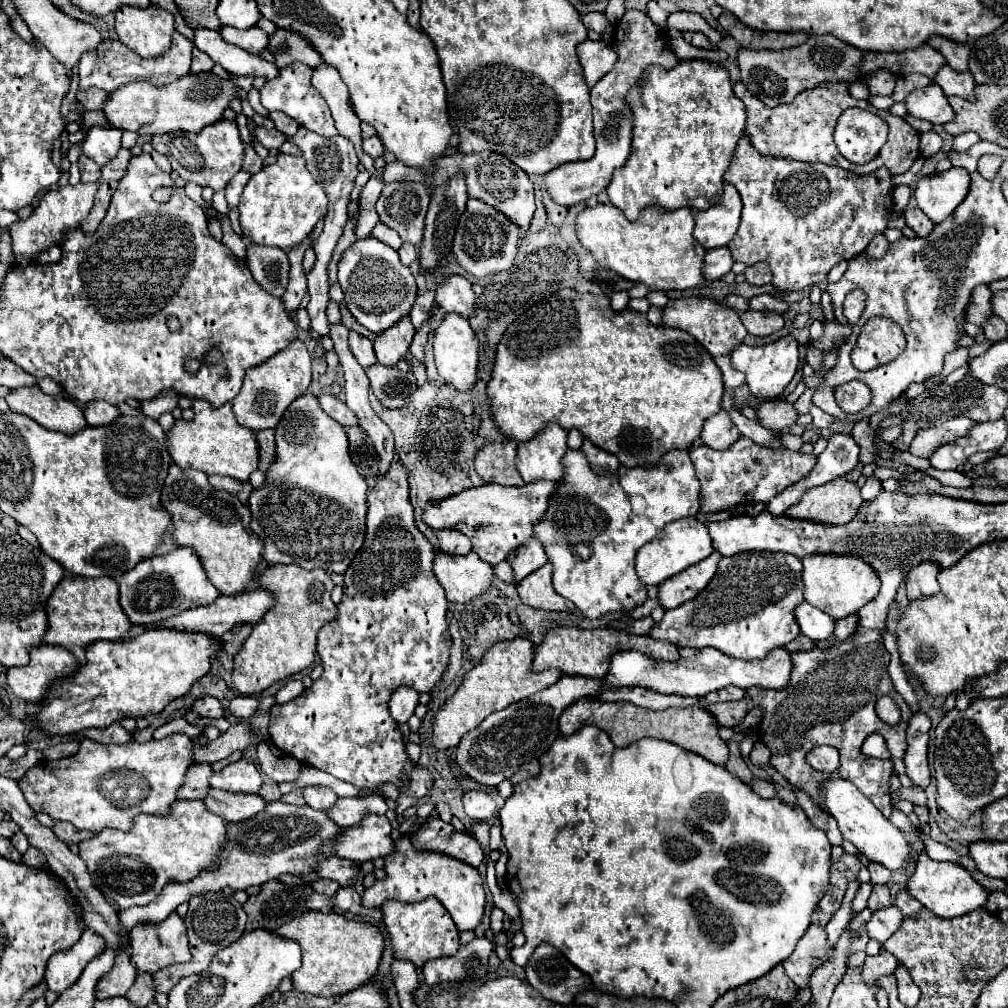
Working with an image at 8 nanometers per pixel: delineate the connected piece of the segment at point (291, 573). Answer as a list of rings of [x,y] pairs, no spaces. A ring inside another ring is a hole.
[[[268,565],[258,575],[260,589],[274,595],[274,605],[254,623],[250,637],[234,657],[234,687],[242,695],[258,695],[272,683],[308,669],[316,657],[316,633],[322,623],[336,617],[336,605],[330,599],[334,583],[322,569],[306,571],[298,565]]]

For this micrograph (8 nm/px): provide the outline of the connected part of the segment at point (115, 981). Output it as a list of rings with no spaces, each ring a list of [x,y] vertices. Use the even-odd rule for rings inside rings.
[[[120,951],[114,967],[106,975],[102,975],[102,981],[98,981],[96,999],[126,995],[126,991],[132,987],[134,979],[136,979],[136,967],[132,965],[128,951]]]

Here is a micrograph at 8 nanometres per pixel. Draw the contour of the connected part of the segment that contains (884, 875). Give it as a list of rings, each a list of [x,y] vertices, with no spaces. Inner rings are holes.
[[[870,863],[868,865],[868,871],[870,871],[870,881],[876,885],[876,883],[888,883],[890,879],[890,873],[892,871],[886,871],[884,867],[878,867],[876,863]]]

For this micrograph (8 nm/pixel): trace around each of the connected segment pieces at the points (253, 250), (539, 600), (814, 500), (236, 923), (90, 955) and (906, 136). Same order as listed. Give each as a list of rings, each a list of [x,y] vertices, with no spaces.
[[[252,243],[246,249],[246,265],[252,271],[254,281],[274,297],[282,297],[288,285],[290,261],[286,251],[278,247],[266,247]]]
[[[546,563],[544,567],[530,573],[526,579],[516,585],[520,601],[534,609],[546,611],[572,611],[574,605],[568,599],[562,599],[552,587],[552,567]]]
[[[840,477],[832,483],[806,491],[798,505],[786,511],[786,517],[810,519],[822,525],[846,525],[850,519],[856,517],[862,503],[864,501],[860,497],[858,485]]]
[[[208,891],[204,895],[192,897],[190,899],[190,909],[184,917],[186,927],[188,927],[188,937],[190,937],[190,953],[192,959],[184,965],[170,965],[164,967],[162,971],[154,973],[154,987],[156,991],[168,993],[182,977],[192,975],[192,973],[204,973],[208,971],[210,959],[224,947],[228,947],[230,943],[234,943],[242,933],[244,933],[244,925],[246,925],[246,913],[242,909],[242,905],[234,899],[234,897],[226,897],[222,893],[216,891]]]
[[[84,929],[82,937],[74,947],[54,953],[54,957],[50,957],[46,975],[44,975],[48,989],[56,991],[58,995],[64,993],[70,985],[76,983],[84,967],[102,953],[102,949],[106,949],[106,941],[98,933]]]
[[[878,111],[878,115],[888,125],[888,143],[880,149],[876,157],[876,165],[858,167],[858,165],[852,165],[848,159],[840,157],[842,169],[854,171],[856,175],[868,175],[878,171],[880,167],[886,167],[892,175],[896,175],[896,173],[906,173],[912,167],[912,163],[918,159],[920,133],[912,129],[902,117],[890,115],[890,111]]]

